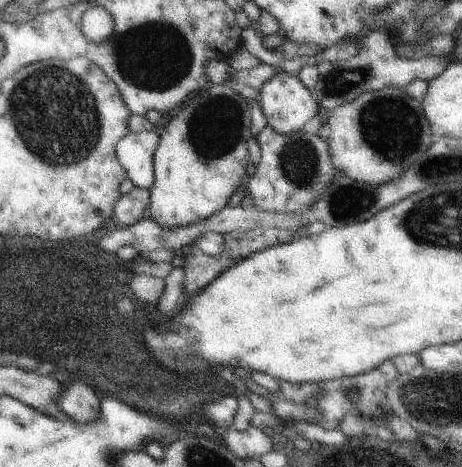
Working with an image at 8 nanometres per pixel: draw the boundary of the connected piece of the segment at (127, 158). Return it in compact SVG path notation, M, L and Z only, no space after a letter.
M155 129L127 133L116 146L121 166L135 187L150 189L154 183L154 152L160 134Z

